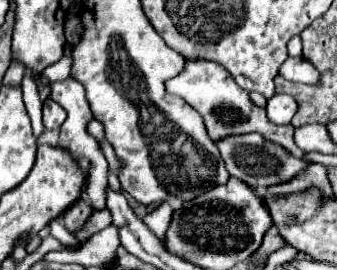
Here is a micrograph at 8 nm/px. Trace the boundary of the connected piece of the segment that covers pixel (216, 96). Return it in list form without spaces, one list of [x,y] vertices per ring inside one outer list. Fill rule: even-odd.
[[[187,59],[185,69],[165,83],[167,93],[185,99],[205,121],[207,133],[213,141],[221,141],[231,135],[245,135],[245,133],[261,133],[265,139],[281,145],[293,157],[301,158],[305,154],[293,141],[293,125],[273,125],[263,107],[251,103],[247,91],[243,91],[233,77],[225,71],[223,65],[207,59]]]

